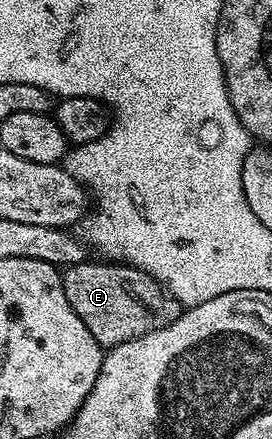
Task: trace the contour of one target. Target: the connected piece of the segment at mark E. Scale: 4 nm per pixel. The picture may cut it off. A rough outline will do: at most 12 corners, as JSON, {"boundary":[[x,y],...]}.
{"boundary":[[69,265],[62,290],[103,349],[164,330],[183,305],[139,268]]}

